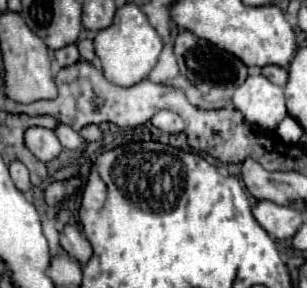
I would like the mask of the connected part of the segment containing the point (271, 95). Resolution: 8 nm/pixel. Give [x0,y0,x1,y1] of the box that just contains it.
[233,75,287,129]

